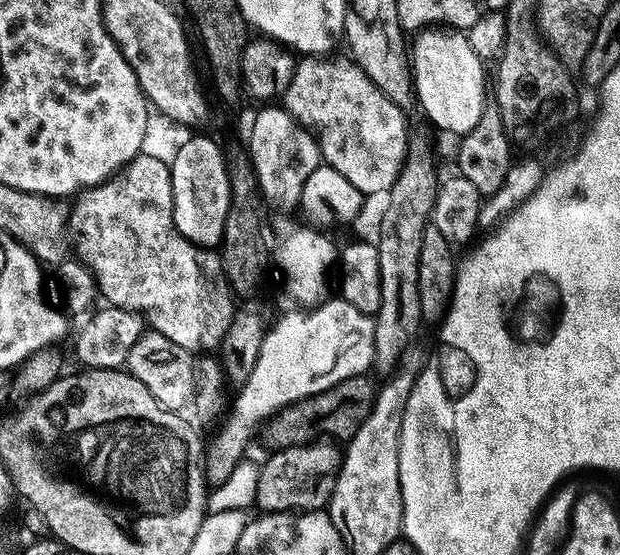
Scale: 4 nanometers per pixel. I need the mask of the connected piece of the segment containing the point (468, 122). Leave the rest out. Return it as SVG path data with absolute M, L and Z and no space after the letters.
M432 25L412 39L415 40L409 43L409 62L418 107L427 114L433 126L448 131L454 137L467 135L485 110L484 60L473 53L473 45L469 45L466 34L459 29Z

